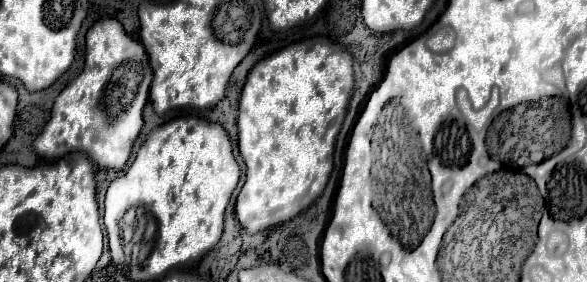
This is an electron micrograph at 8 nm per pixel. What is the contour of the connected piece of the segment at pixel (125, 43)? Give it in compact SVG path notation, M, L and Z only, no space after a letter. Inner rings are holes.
M103 18L95 22L87 32L87 58L83 72L57 96L51 108L51 120L33 142L37 156L55 160L69 152L79 150L85 152L99 168L123 170L143 126L143 108L147 104L151 80L153 80L153 70L149 66L147 52L141 46L141 42L127 36L123 26L115 18Z

